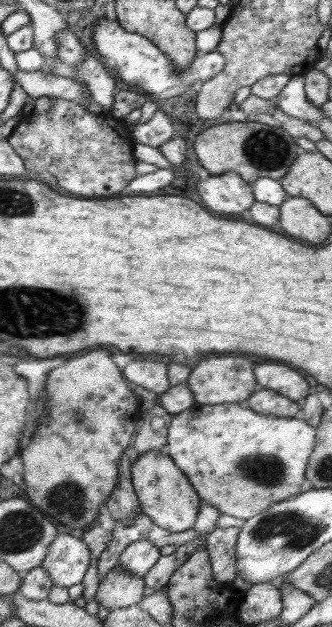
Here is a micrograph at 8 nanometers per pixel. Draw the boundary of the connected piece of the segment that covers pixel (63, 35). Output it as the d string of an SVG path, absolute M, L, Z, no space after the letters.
M65 27L55 32L57 62L53 66L53 74L63 77L73 77L73 68L83 60L84 47L70 28Z

